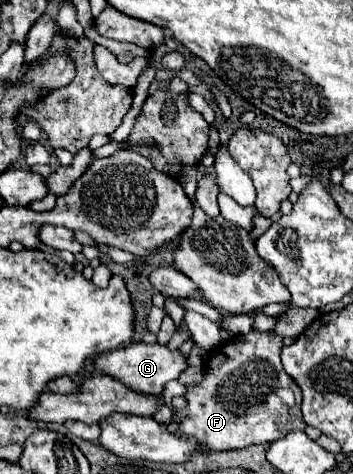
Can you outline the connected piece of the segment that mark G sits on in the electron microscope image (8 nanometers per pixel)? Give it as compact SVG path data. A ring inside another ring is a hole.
M133 342L129 346L117 348L113 352L103 352L95 360L95 368L107 376L119 378L125 386L145 392L145 394L161 394L169 380L179 378L181 372L189 368L187 356L181 350L169 350L167 344L147 344L147 342Z

